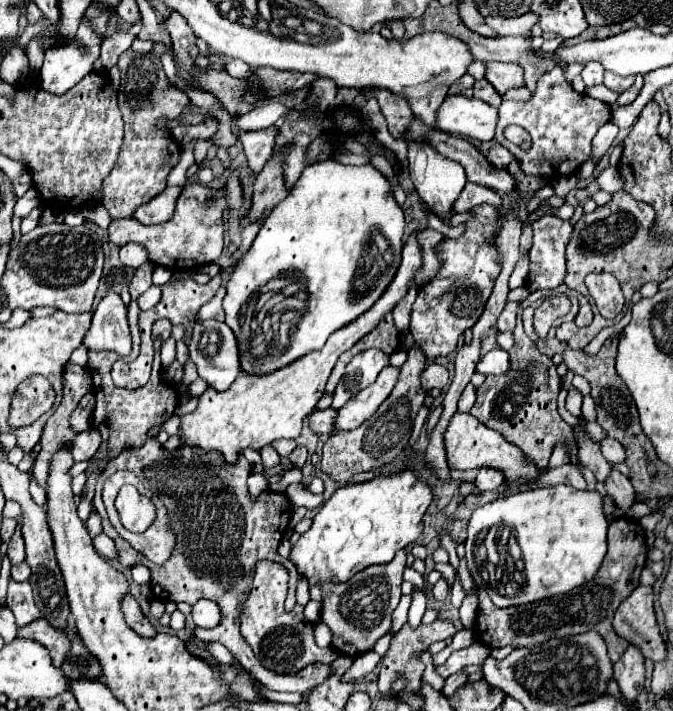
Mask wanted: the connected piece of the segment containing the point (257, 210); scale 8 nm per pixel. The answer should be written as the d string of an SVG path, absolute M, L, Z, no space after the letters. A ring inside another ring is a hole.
M284 152L280 156L272 156L264 170L256 176L254 190L252 190L252 208L248 214L242 218L240 228L246 228L252 222L262 220L272 208L282 202L288 196L288 190L284 190L284 180L282 180L282 162L284 162Z

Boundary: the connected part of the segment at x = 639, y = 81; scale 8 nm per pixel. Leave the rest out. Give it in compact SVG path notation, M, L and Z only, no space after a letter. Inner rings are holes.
M638 74L638 76L635 76L634 84L628 90L620 94L618 100L611 106L611 109L614 110L619 106L627 105L633 102L638 96L643 86L643 83L644 83L644 80L641 74Z

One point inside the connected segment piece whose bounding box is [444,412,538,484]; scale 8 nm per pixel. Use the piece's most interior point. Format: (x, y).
(469, 444)

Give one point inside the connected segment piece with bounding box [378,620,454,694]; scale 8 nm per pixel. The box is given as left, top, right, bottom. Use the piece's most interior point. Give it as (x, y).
(398, 661)

